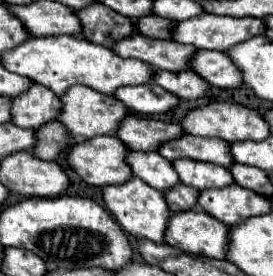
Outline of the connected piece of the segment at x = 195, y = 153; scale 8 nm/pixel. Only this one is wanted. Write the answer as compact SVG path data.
M181 135L173 141L167 141L159 147L159 155L163 155L169 161L187 157L195 161L209 161L217 163L221 167L231 167L231 155L229 155L229 143L219 139L203 139L193 135Z

